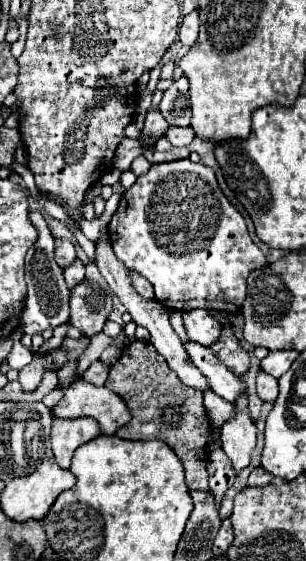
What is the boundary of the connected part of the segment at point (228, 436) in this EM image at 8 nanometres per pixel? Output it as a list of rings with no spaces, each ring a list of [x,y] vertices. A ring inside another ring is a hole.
[[[247,396],[239,398],[235,406],[237,406],[237,416],[221,426],[221,448],[231,460],[233,470],[241,472],[251,464],[251,454],[257,444],[257,430],[249,418]]]

